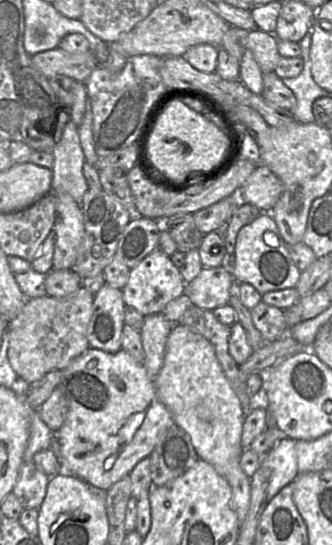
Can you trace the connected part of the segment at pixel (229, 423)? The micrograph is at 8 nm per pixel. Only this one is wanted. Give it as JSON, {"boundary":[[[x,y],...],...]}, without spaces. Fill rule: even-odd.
{"boundary":[[[174,324],[167,339],[163,366],[153,381],[160,401],[170,411],[175,424],[188,434],[198,457],[212,464],[227,480],[241,524],[250,506],[250,477],[240,466],[246,414],[222,370],[213,345],[192,328]]]}

